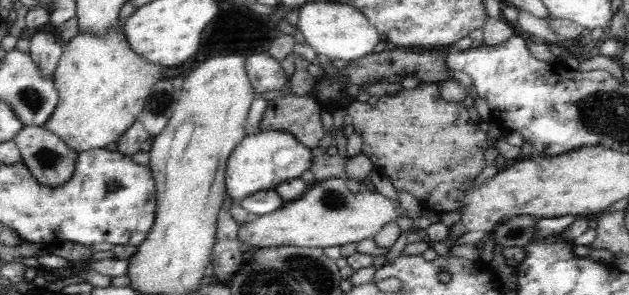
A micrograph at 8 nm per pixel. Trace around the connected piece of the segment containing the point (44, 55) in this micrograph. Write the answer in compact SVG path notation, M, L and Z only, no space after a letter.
M41 31L29 39L29 44L30 56L36 68L40 68L40 75L52 81L63 52L63 41L56 39L54 33Z

